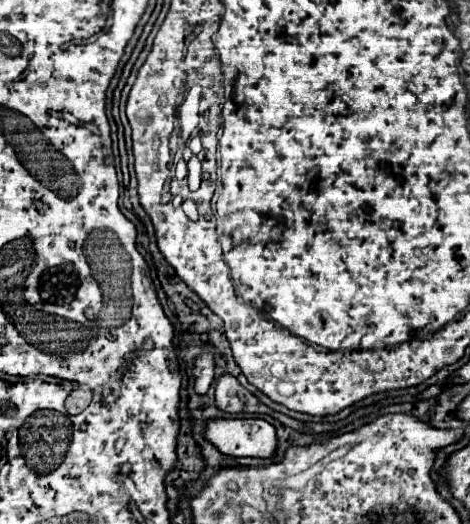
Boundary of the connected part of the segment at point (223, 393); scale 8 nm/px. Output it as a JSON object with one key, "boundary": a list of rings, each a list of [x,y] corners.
{"boundary":[[[223,373],[215,385],[215,403],[227,413],[267,413],[275,417],[277,413],[263,405],[253,393],[249,393],[231,373]]]}

